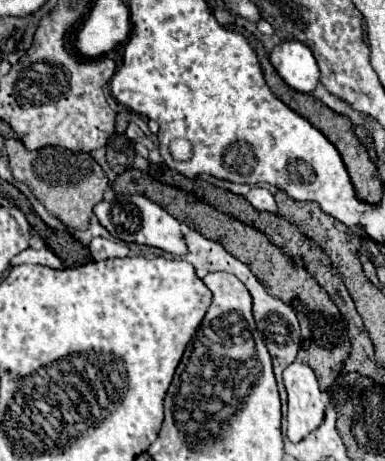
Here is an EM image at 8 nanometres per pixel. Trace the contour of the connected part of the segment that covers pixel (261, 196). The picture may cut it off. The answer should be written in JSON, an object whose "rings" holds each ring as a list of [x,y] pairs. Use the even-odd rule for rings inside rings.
{"rings":[[[253,186],[247,194],[245,194],[247,202],[251,202],[251,206],[255,206],[257,210],[267,210],[267,212],[277,212],[277,206],[275,206],[275,198],[273,194],[267,190],[267,188],[259,188],[259,186]]]}

